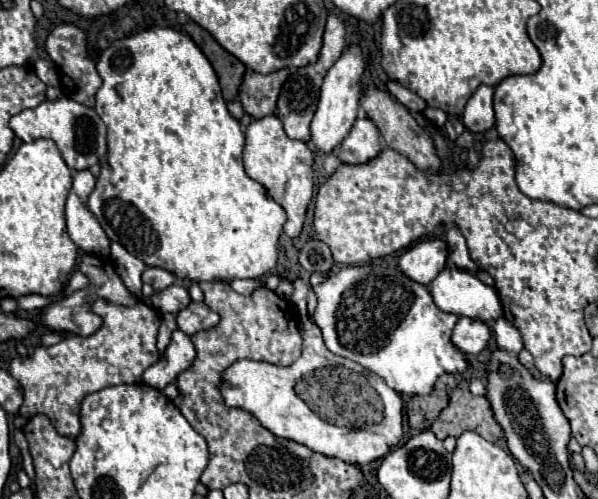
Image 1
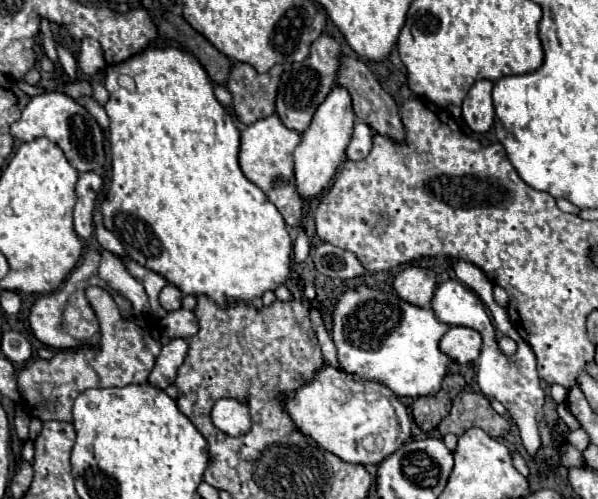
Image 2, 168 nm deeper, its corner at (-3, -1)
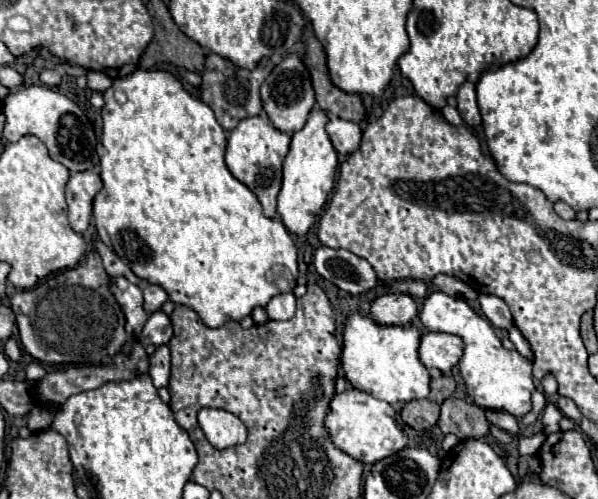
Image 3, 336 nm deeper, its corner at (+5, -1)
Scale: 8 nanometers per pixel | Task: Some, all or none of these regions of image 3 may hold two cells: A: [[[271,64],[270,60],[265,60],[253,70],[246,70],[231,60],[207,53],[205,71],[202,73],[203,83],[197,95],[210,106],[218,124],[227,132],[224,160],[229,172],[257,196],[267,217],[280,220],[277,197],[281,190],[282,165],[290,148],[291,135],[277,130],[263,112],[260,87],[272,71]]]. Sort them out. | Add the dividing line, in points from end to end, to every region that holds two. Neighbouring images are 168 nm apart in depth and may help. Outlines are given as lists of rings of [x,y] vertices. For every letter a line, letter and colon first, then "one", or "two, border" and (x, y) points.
A: two, border (262, 112), (242, 119), (227, 132)

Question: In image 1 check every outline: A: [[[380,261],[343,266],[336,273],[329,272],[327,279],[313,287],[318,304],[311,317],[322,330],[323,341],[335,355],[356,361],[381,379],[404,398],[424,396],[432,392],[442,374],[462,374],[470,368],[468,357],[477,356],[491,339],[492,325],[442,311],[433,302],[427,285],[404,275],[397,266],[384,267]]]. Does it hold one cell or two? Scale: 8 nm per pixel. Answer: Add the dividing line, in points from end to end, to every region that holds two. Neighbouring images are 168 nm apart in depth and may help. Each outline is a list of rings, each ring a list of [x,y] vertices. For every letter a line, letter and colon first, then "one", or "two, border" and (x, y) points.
A: two, border (459, 316), (453, 326), (451, 340), (467, 357)

